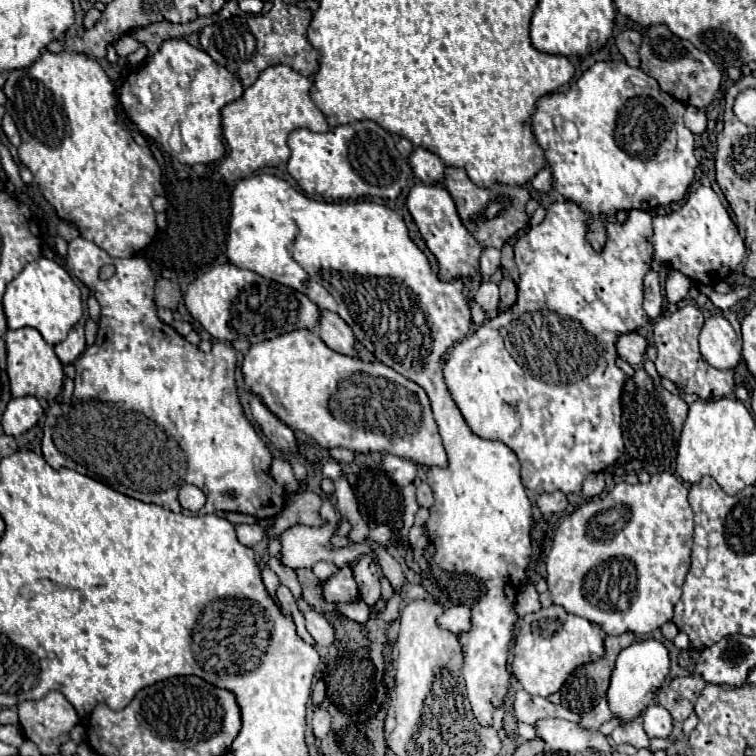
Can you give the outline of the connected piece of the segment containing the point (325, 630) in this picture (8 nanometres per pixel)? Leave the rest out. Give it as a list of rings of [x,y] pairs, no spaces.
[[[303,599],[297,601],[299,603],[299,609],[303,611],[305,615],[305,621],[307,621],[307,631],[309,635],[319,643],[319,645],[331,645],[333,643],[333,627],[327,623],[327,619],[317,613],[313,607],[309,607],[309,603],[305,603]]]

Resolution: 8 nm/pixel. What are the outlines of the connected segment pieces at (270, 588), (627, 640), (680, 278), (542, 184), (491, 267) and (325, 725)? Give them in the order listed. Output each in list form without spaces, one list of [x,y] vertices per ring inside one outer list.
[[[265,567],[263,571],[261,571],[261,579],[263,579],[263,583],[265,583],[265,589],[267,589],[267,593],[269,593],[269,597],[279,605],[279,601],[277,601],[277,595],[275,595],[275,591],[277,591],[277,587],[281,585],[279,583],[279,579],[277,579],[277,575],[269,569],[269,567]]]
[[[621,633],[617,637],[605,639],[605,655],[589,665],[579,667],[571,673],[561,689],[561,703],[573,703],[573,713],[585,715],[597,701],[603,699],[609,687],[609,679],[613,673],[613,665],[621,649],[635,643],[633,633]]]
[[[671,271],[667,275],[667,281],[665,281],[665,297],[669,303],[679,303],[683,297],[687,297],[687,291],[691,287],[691,279],[685,277],[683,273],[677,273],[677,271]]]
[[[541,169],[535,179],[531,181],[533,189],[537,189],[539,193],[549,193],[551,191],[551,183],[553,183],[553,177],[551,177],[551,171],[549,169]]]
[[[487,247],[481,255],[481,275],[491,277],[501,267],[501,251]]]
[[[317,707],[311,725],[313,725],[315,737],[317,737],[317,739],[323,739],[323,737],[331,731],[331,715],[329,715],[329,711],[323,709],[323,707]]]

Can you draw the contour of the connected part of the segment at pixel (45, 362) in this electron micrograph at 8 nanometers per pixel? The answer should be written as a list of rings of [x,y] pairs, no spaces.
[[[23,327],[15,331],[7,331],[7,375],[11,381],[11,395],[25,397],[33,395],[37,399],[55,399],[63,387],[63,365],[55,355],[53,347],[45,343],[41,333],[33,327]]]

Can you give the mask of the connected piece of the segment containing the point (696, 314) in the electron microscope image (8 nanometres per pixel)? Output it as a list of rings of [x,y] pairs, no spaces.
[[[695,305],[679,307],[675,313],[667,313],[663,317],[657,317],[653,325],[653,341],[657,345],[657,371],[659,375],[673,381],[681,393],[695,393],[701,399],[715,399],[715,397],[727,397],[735,389],[733,371],[721,371],[711,367],[707,361],[703,361],[697,345],[697,337],[703,325],[703,313]]]

